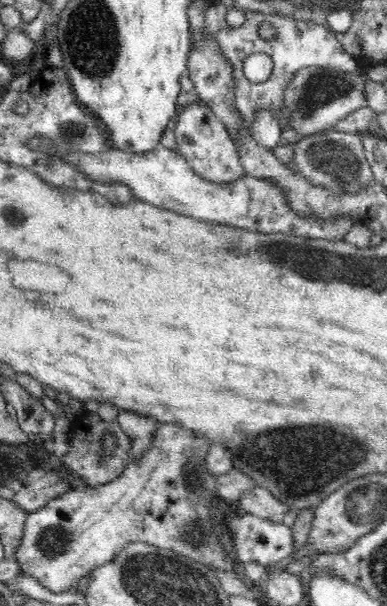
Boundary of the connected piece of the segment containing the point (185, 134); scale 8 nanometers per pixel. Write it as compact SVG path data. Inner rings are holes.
M193 103L180 108L171 128L171 133L177 141L177 148L186 158L190 167L200 175L217 184L229 184L233 180L239 180L246 172L241 165L241 157L237 153L237 145L231 140L228 130L219 121L214 112L204 103Z

